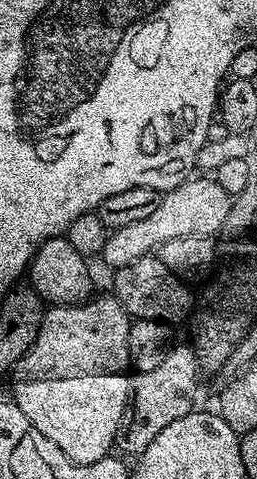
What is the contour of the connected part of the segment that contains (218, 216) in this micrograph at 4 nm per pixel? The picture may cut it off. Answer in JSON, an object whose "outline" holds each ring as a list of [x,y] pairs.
{"outline":[[[196,178],[186,180],[182,185],[175,186],[161,197],[158,208],[150,212],[146,220],[134,220],[134,224],[115,227],[105,241],[102,261],[119,268],[128,266],[134,260],[151,255],[166,240],[174,240],[182,236],[202,236],[212,238],[223,226],[233,199],[228,199],[224,186],[212,178]]]}

